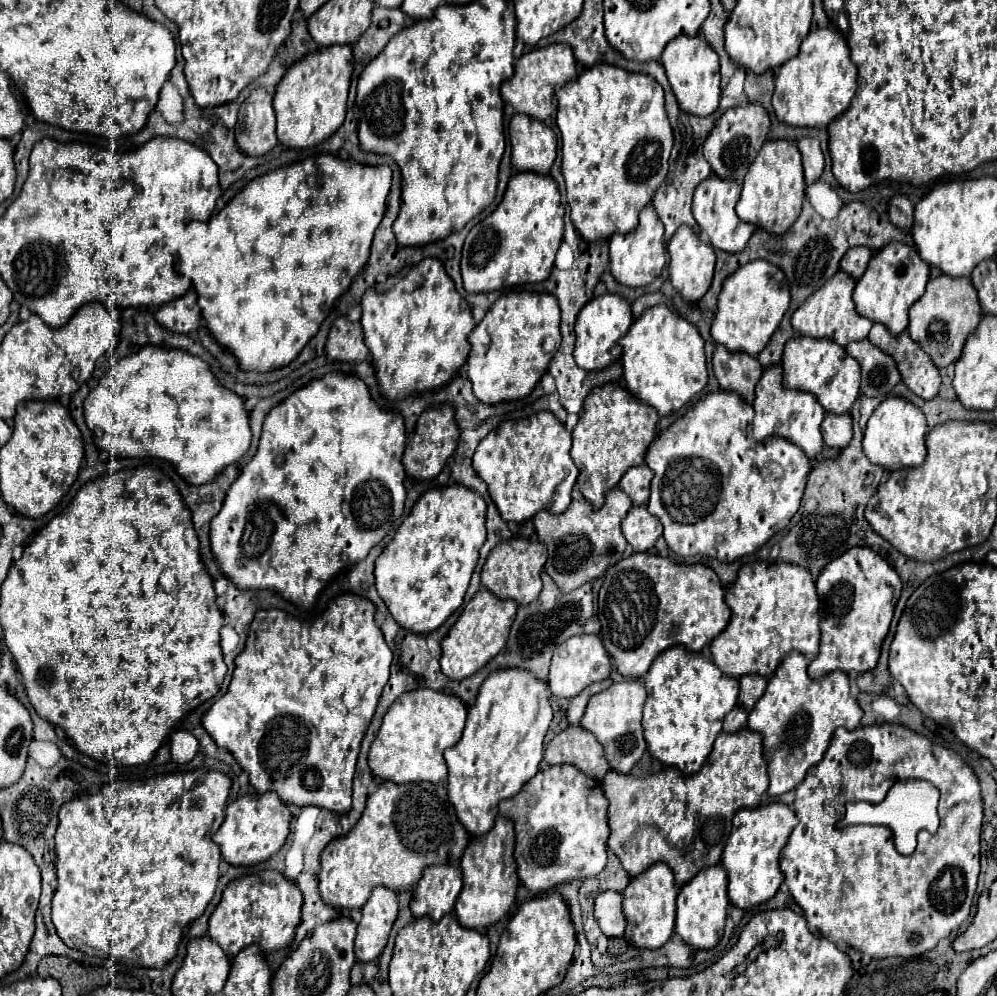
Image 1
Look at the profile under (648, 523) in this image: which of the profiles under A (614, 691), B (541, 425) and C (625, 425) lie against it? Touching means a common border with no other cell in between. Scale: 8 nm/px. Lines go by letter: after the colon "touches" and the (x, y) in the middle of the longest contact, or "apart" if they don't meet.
A: apart
B: apart
C: apart

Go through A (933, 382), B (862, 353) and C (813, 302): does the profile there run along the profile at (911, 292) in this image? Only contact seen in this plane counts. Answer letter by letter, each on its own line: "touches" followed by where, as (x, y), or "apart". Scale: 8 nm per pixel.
A: touches (888, 329)
B: apart
C: touches (855, 306)

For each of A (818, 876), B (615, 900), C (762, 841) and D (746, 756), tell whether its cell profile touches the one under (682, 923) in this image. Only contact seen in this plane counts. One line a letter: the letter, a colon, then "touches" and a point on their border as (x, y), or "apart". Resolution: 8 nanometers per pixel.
A: apart
B: apart
C: touches (727, 882)
D: touches (698, 871)

